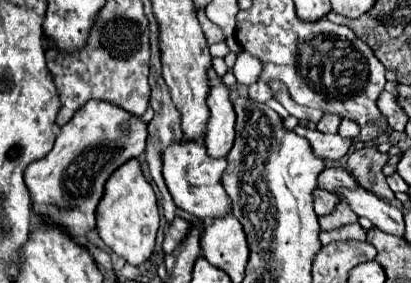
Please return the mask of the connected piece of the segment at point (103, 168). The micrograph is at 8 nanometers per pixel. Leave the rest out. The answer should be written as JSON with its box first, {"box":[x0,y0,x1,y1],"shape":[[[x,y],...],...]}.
{"box":[25,101,147,237],"shape":[[[87,101],[71,123],[59,129],[53,149],[45,159],[31,163],[25,169],[25,185],[31,193],[33,213],[39,223],[55,223],[67,235],[83,237],[95,229],[95,209],[103,197],[105,181],[125,161],[139,157],[145,151],[147,125],[111,103]]]}

